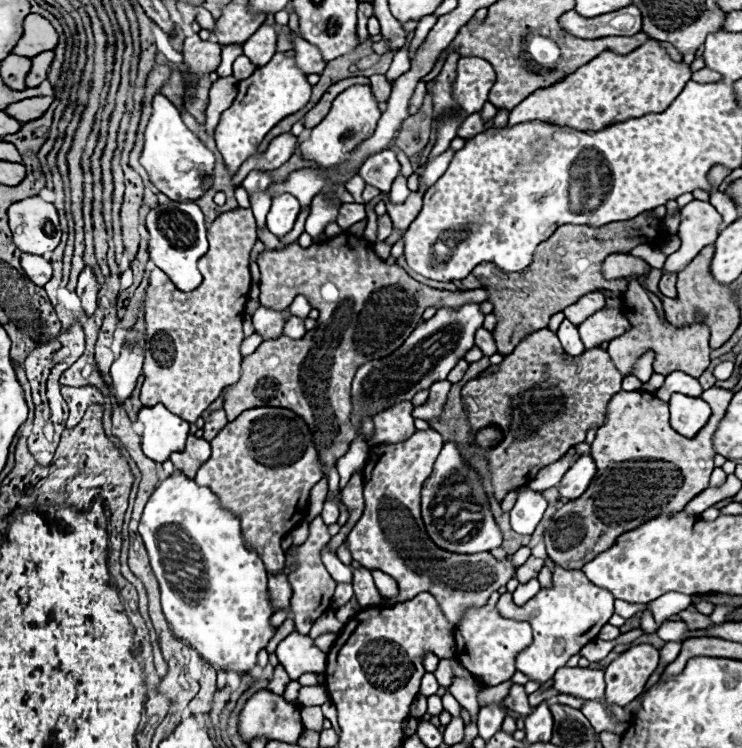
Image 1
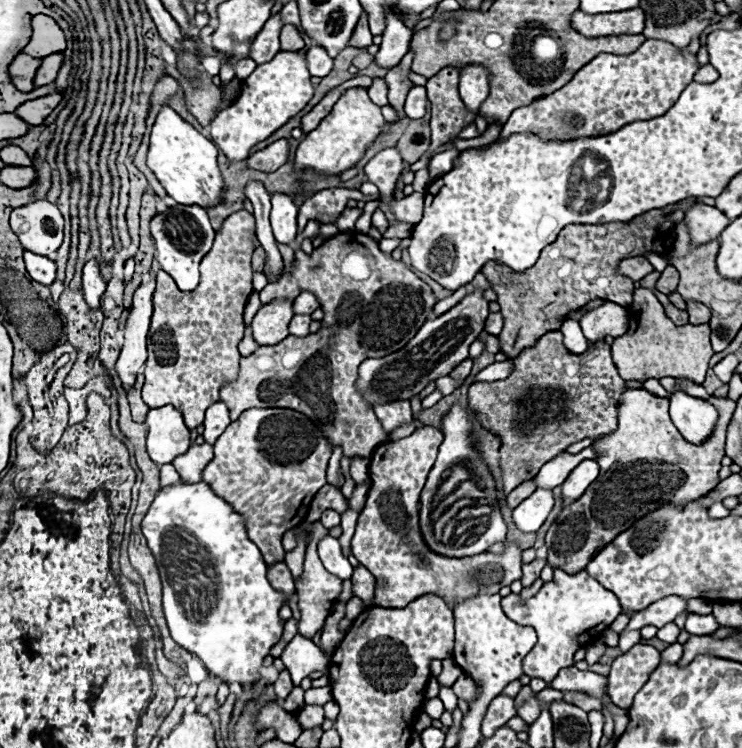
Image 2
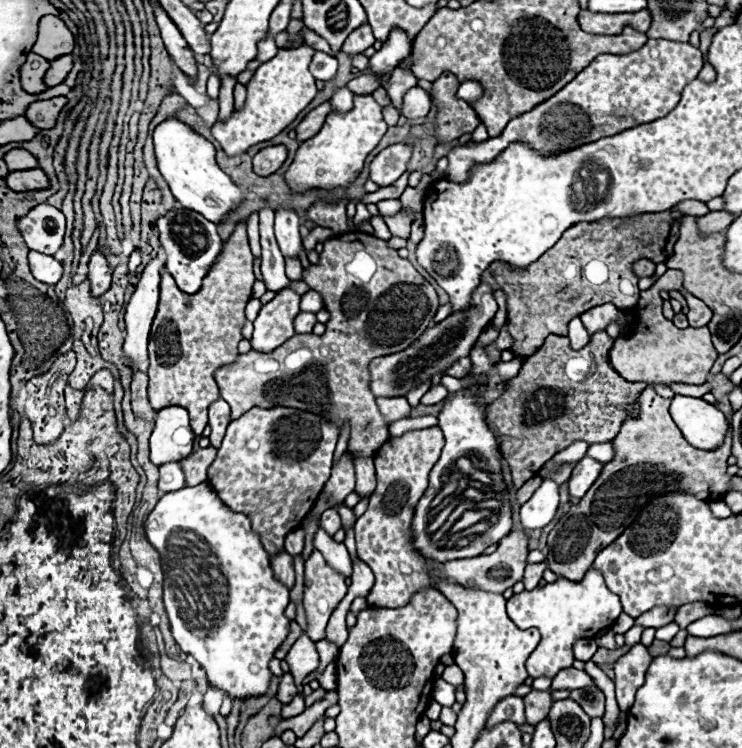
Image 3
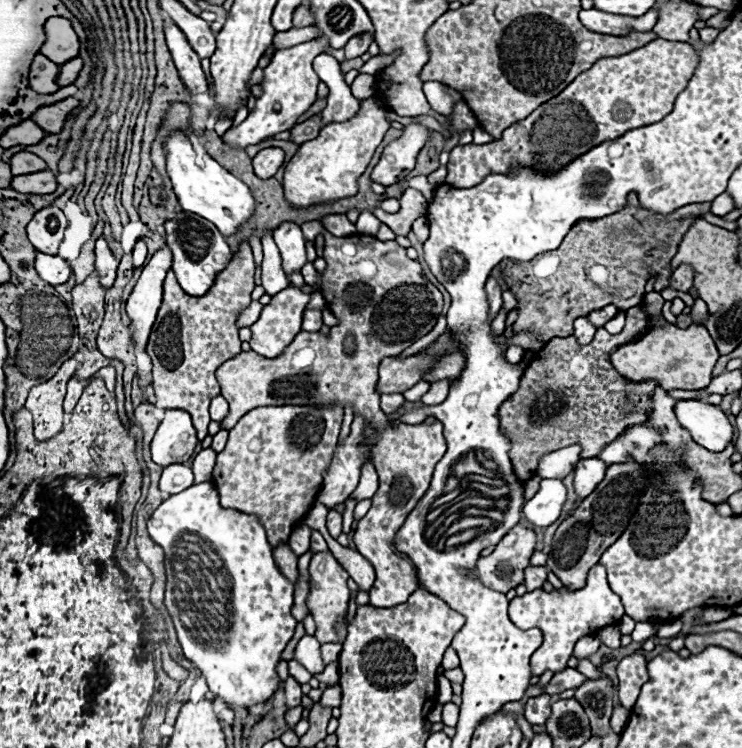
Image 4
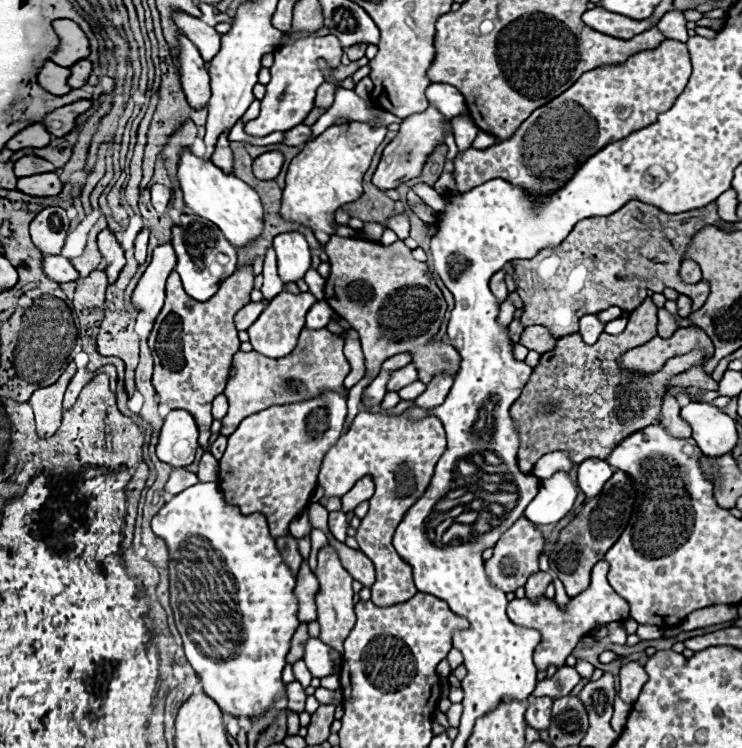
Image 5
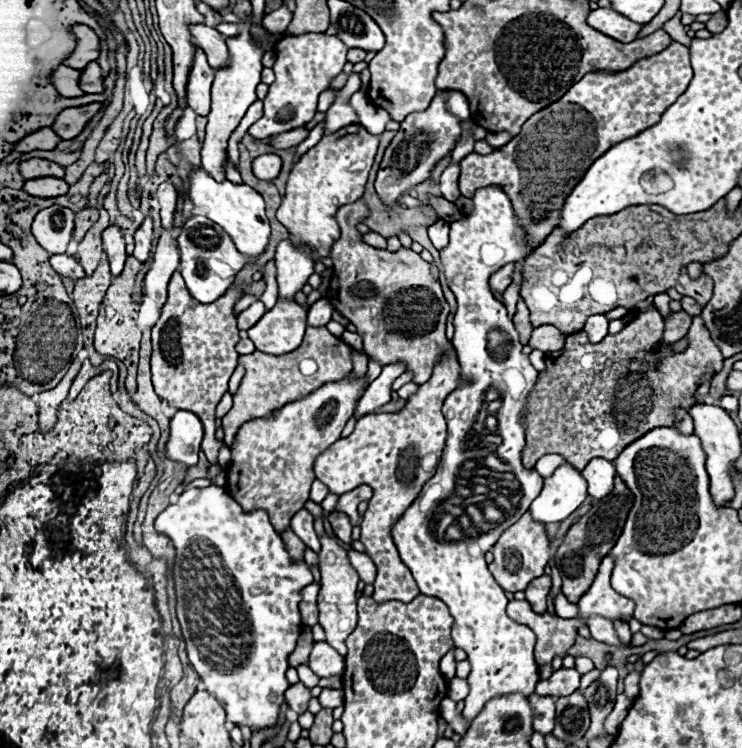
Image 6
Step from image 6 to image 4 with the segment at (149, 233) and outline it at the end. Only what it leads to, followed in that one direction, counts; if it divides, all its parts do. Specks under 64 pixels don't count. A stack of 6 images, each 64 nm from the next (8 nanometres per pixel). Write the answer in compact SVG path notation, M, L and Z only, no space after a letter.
M142 238L136 242L132 256L134 256L134 268L144 266L144 260L146 260L146 242Z

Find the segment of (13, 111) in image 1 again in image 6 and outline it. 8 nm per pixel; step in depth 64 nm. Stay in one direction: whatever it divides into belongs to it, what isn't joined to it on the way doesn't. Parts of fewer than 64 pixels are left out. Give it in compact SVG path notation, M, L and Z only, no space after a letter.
M88 104L88 106L80 106L80 108L66 108L64 112L60 112L56 122L52 124L52 130L62 140L72 140L94 120L96 114L100 114L102 108L104 108L104 104Z

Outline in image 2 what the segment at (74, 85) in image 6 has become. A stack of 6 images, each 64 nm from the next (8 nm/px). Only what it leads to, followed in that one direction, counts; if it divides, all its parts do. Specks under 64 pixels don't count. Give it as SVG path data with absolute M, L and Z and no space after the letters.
M18 54L14 58L14 62L10 64L10 78L14 82L14 86L22 92L30 92L34 90L34 76L40 68L42 60L40 58L32 58L32 56L26 56L26 54Z

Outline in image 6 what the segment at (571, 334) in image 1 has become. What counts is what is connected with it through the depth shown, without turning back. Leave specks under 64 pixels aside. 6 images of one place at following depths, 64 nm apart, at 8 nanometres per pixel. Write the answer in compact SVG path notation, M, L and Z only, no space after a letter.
M590 316L584 324L584 332L588 334L590 342L598 342L602 340L602 336L608 336L608 320L606 316Z

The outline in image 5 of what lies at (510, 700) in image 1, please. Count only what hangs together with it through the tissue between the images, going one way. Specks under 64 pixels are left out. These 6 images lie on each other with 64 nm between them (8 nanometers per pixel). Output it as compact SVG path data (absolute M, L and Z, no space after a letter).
M530 696L528 698L528 710L526 710L526 722L528 726L536 730L546 730L550 726L550 716L552 716L552 702L554 698L550 696Z

